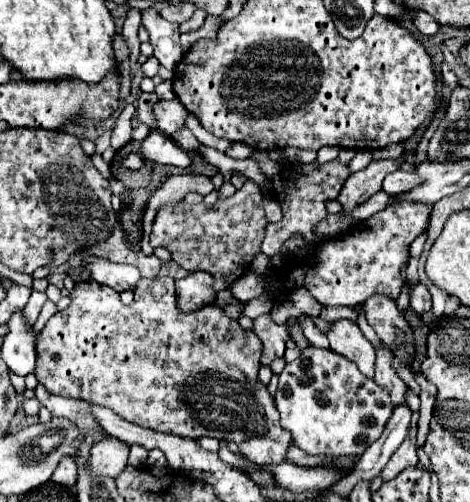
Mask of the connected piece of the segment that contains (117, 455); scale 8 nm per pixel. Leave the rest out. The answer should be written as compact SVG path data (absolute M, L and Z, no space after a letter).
M106 434L90 450L90 472L98 476L116 478L128 466L128 452L130 452L128 442L120 442L120 438L112 438Z

